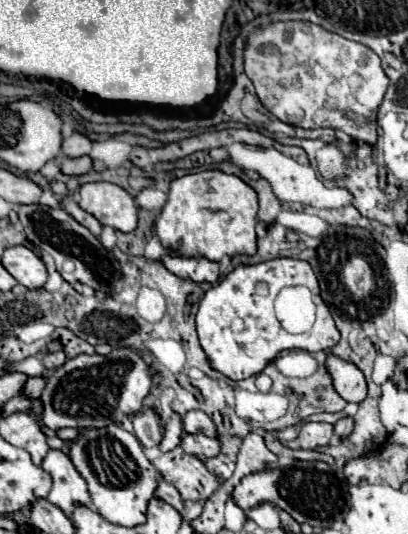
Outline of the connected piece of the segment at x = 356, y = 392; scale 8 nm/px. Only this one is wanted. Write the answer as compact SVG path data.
M328 355L324 367L332 377L332 385L340 397L350 403L360 403L366 399L366 379L356 365L342 361L336 355Z

